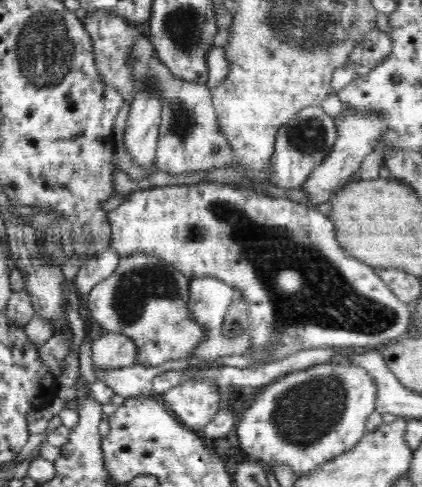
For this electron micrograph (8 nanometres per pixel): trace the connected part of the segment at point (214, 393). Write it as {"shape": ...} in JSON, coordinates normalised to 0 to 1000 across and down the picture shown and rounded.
{"shape":[[[469,780],[431,786],[377,819],[436,875],[472,891],[512,856],[528,825],[524,795]]]}

